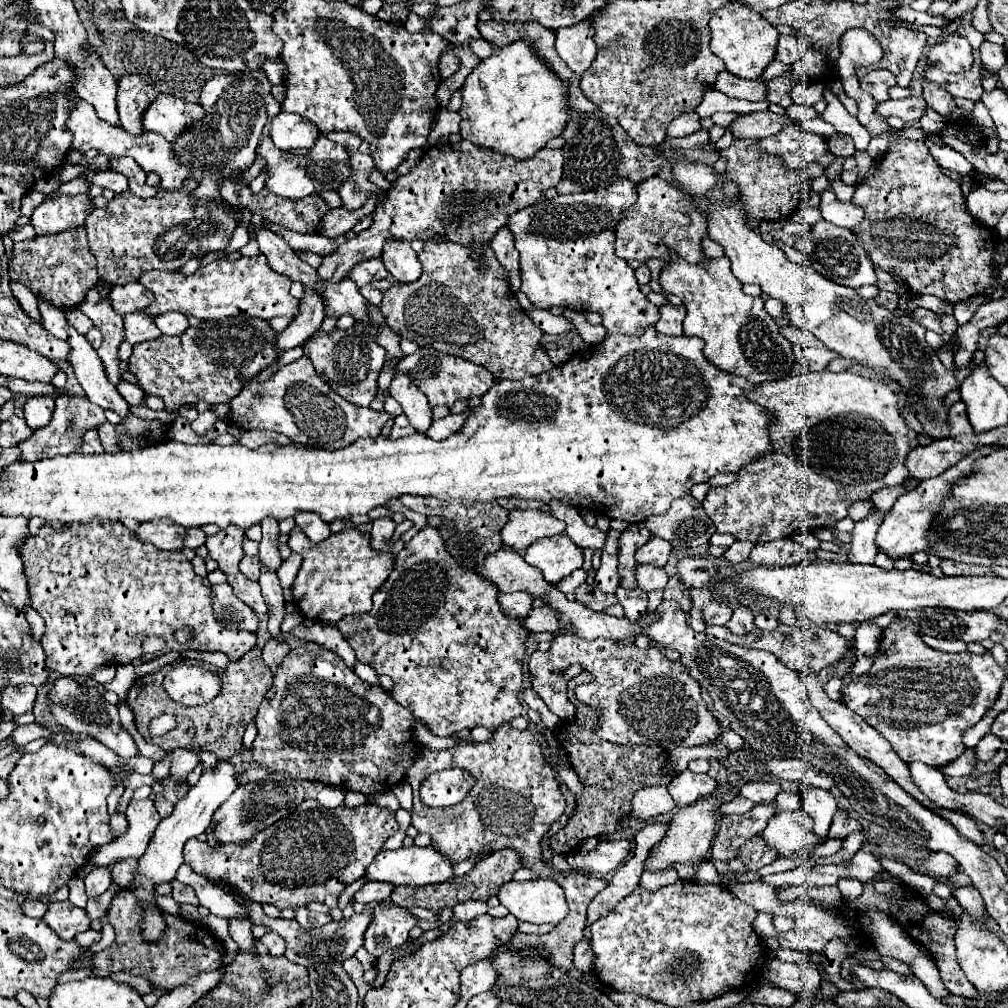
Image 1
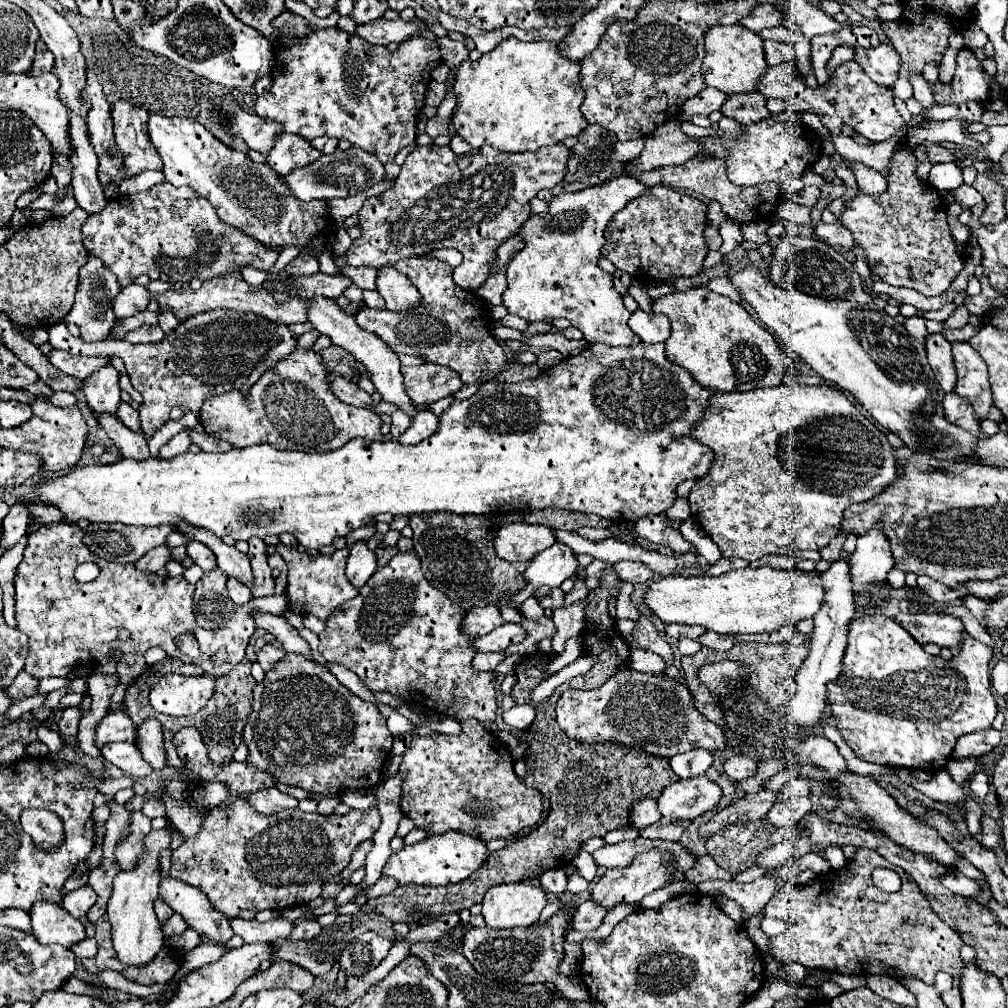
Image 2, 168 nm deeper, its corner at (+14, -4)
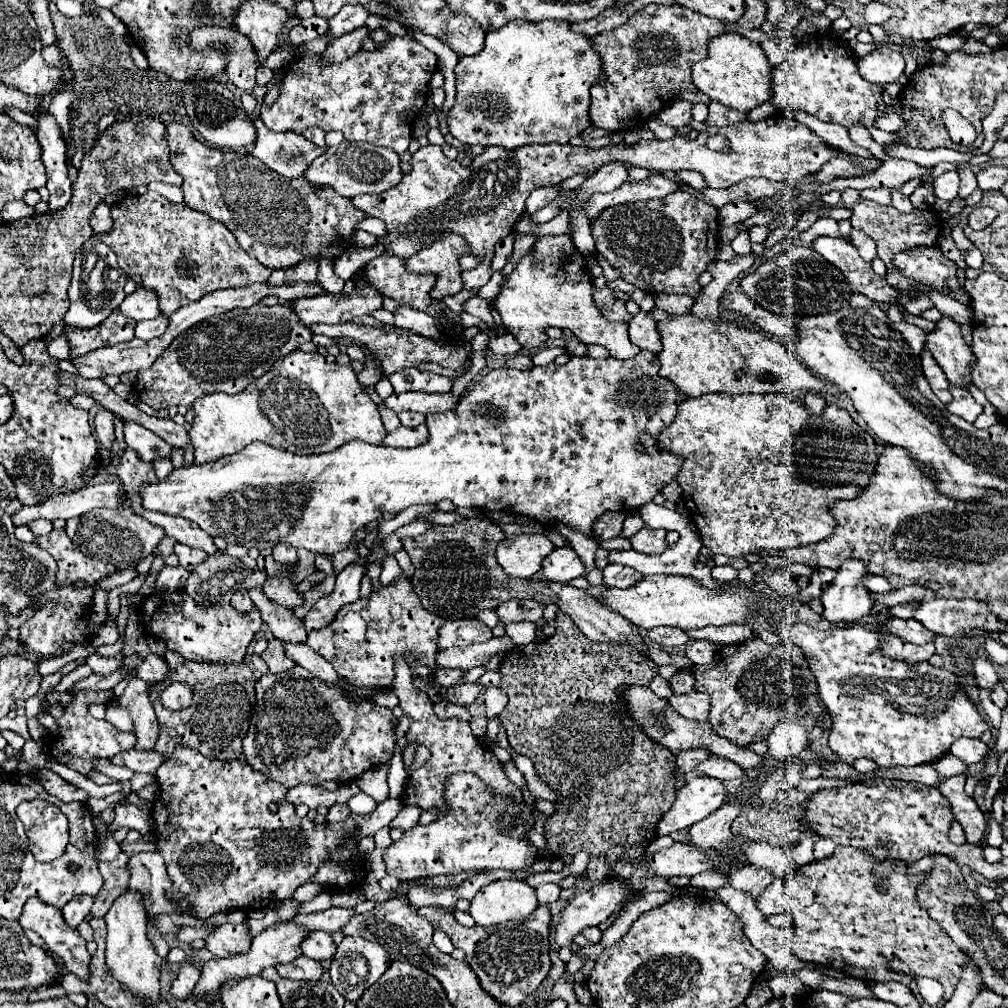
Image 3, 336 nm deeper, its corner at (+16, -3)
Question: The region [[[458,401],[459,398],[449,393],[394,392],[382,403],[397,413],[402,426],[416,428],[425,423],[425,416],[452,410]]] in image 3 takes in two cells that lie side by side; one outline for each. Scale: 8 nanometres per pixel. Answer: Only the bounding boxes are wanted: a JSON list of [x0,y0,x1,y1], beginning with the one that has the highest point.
[[382,392,459,415],[397,411,425,428]]

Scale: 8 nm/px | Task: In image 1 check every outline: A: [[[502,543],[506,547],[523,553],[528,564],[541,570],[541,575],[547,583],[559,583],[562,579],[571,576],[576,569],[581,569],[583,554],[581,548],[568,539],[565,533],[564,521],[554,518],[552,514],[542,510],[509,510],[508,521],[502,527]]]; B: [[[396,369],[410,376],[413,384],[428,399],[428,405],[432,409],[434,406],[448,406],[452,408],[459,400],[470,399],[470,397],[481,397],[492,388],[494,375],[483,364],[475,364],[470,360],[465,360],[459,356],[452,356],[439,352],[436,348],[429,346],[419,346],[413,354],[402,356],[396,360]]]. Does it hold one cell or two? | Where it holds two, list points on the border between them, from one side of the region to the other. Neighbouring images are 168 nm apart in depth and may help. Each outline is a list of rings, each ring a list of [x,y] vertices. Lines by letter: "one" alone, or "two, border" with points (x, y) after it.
A: two, border (564, 533), (547, 535), (536, 539), (523, 553)
B: one

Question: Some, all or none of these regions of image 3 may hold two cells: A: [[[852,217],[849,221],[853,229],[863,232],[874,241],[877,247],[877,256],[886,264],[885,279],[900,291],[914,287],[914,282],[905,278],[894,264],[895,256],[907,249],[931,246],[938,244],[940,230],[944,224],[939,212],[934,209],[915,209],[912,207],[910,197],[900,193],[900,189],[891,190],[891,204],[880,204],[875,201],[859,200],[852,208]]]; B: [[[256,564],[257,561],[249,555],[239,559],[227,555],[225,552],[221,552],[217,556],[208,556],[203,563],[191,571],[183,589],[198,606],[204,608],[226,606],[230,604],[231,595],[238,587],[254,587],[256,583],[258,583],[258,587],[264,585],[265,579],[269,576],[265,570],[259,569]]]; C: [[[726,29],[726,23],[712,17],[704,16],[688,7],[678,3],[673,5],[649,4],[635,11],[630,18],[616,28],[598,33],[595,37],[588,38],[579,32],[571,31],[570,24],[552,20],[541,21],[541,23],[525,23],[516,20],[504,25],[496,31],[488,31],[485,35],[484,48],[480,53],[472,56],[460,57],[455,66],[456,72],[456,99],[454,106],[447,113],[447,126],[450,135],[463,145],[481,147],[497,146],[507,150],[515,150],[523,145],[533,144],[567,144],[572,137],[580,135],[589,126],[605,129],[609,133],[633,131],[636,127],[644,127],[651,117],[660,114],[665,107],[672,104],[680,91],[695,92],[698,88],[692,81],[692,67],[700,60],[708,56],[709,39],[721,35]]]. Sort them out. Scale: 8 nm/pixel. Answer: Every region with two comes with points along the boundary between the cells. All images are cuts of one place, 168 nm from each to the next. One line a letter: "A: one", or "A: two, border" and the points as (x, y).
A: two, border (890, 204), (904, 212), (908, 212), (913, 208)
B: one
C: two, border (591, 38), (591, 47), (601, 61), (601, 71), (590, 88), (588, 115), (591, 125)

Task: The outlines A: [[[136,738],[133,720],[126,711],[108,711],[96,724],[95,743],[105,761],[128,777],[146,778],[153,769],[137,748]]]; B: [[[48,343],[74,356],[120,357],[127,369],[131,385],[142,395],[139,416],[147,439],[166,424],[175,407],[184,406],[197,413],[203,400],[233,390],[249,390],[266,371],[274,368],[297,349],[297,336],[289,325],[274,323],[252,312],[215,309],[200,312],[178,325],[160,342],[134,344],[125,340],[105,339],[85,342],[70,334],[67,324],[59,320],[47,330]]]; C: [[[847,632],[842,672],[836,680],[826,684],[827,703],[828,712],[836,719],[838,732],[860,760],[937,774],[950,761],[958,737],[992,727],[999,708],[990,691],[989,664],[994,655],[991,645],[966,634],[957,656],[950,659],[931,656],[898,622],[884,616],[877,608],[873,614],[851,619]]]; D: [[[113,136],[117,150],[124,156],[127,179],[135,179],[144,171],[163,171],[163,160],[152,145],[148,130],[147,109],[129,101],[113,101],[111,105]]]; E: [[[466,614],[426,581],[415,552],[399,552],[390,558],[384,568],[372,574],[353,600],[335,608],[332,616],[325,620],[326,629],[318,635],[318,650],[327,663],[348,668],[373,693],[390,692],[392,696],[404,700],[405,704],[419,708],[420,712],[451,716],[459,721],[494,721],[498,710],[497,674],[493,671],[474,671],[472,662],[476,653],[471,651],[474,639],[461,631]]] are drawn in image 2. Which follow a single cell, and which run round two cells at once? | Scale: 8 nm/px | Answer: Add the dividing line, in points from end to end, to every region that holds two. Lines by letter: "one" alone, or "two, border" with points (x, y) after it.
A: two, border (133, 742), (127, 740), (113, 741), (107, 743), (101, 749)
B: one
C: one
D: one
E: one

